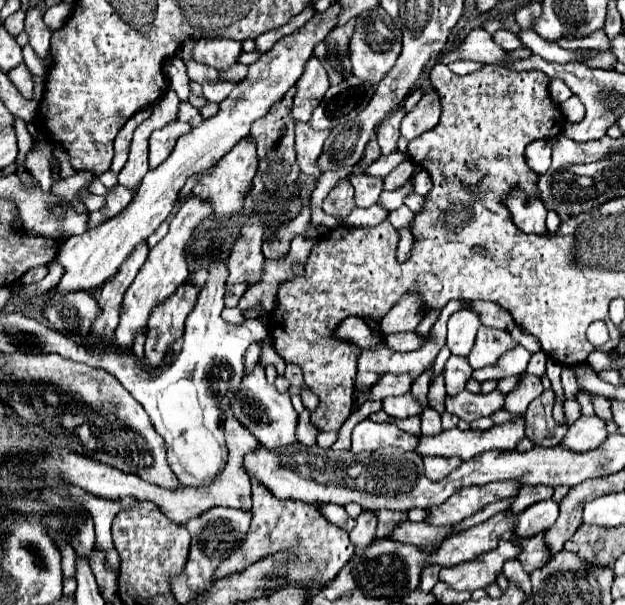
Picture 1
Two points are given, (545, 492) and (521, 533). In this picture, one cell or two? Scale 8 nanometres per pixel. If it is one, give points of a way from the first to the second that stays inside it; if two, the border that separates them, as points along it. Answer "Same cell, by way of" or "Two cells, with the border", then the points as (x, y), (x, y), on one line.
Two cells, with the border (517, 514), (523, 513), (526, 509), (528, 509), (528, 507), (531, 507), (532, 505), (539, 503), (540, 501), (545, 501), (552, 498)

